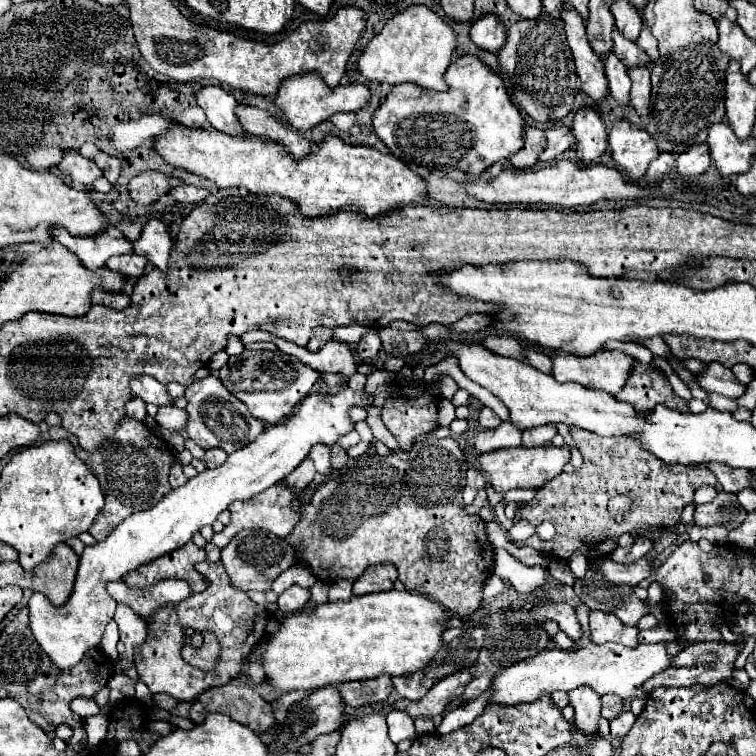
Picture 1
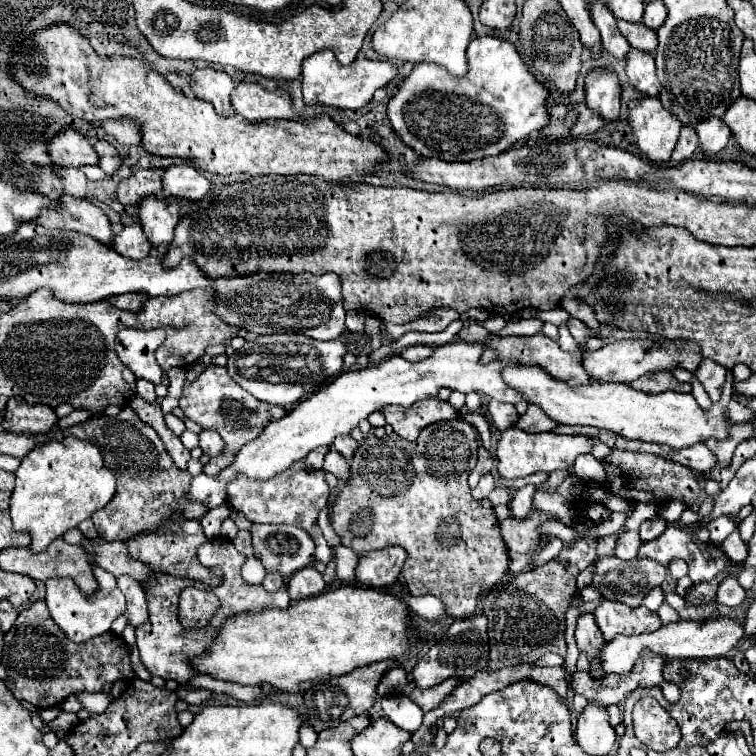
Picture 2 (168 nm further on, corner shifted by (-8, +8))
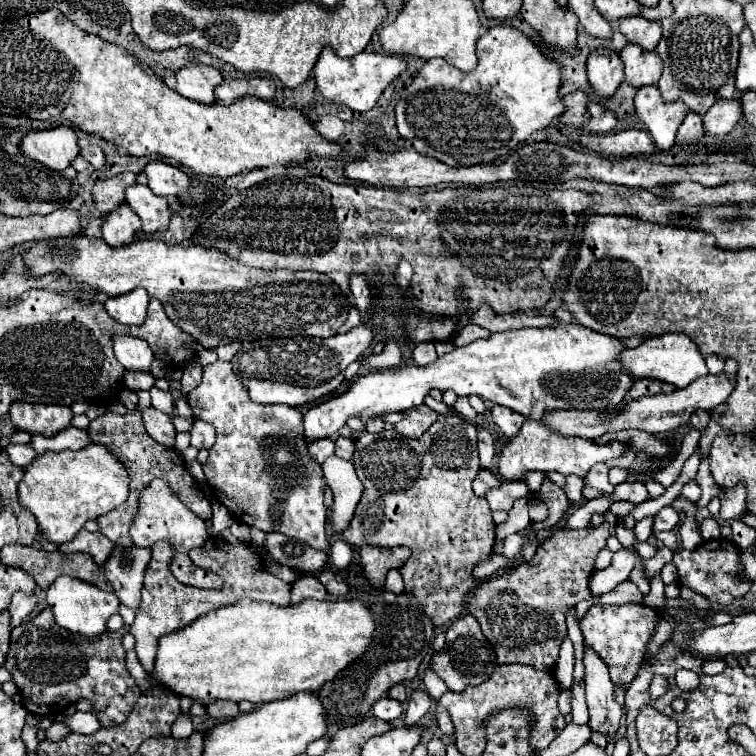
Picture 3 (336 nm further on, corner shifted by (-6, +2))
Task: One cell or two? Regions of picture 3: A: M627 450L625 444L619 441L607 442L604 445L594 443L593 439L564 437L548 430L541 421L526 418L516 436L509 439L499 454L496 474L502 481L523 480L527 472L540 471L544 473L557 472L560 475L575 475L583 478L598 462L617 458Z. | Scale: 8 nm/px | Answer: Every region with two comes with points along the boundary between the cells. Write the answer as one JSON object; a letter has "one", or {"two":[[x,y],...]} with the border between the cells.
{"A":"one"}

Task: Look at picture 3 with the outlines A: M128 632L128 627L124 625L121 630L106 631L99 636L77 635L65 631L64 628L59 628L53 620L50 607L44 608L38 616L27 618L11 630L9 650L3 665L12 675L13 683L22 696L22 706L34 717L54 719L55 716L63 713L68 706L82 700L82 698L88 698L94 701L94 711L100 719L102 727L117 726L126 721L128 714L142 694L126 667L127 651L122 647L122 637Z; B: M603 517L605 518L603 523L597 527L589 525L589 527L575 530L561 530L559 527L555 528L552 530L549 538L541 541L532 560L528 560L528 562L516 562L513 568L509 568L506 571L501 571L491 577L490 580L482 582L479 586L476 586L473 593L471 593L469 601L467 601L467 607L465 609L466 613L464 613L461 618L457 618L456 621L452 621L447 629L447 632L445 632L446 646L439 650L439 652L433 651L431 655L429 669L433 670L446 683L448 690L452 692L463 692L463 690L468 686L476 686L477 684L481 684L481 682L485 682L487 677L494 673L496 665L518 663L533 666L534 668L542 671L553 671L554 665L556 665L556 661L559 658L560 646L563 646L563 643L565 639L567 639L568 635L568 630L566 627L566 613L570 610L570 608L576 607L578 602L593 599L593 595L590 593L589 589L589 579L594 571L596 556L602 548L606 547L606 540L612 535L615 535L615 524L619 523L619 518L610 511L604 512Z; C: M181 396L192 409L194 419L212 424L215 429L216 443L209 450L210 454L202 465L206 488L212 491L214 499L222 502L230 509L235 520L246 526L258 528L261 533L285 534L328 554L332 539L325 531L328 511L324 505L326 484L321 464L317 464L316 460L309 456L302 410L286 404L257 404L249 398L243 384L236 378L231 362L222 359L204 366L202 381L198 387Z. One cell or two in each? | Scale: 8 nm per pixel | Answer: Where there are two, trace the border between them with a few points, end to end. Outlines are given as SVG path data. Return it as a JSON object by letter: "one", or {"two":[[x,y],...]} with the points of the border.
{"A":"one","B":{"two":[[466,612],[479,624],[481,632],[493,648],[497,664]]},"C":"one"}

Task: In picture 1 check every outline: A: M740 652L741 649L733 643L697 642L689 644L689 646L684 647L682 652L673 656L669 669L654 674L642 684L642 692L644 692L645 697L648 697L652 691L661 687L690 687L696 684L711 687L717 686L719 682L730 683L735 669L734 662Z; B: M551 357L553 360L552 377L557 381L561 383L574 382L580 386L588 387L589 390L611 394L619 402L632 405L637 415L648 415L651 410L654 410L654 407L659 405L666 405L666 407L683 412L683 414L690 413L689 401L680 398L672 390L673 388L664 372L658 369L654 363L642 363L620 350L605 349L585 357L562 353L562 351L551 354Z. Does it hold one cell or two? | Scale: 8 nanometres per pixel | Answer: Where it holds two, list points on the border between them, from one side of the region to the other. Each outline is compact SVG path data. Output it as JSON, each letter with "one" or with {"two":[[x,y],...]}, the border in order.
{"A":"one","B":{"two":[[633,359],[630,371],[621,390],[614,395]]}}

